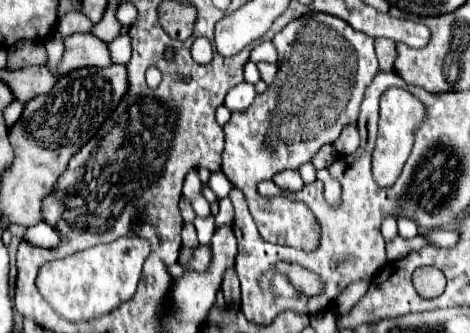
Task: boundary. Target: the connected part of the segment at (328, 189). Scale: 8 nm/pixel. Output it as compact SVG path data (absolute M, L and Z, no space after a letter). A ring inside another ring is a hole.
M333 178L331 184L325 184L325 198L331 206L337 206L339 204L339 198L341 198L341 184Z

